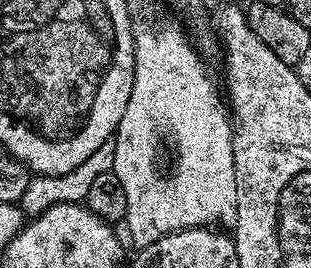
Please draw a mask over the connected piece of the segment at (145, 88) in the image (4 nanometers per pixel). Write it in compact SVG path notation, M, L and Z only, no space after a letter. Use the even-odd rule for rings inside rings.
M144 24L141 28L139 25L134 35L134 86L130 90L130 102L126 102L126 114L122 114L122 122L118 122L116 127L113 162L122 184L136 184L136 196L140 196L140 249L172 232L215 225L215 220L228 224L224 226L235 225L238 190L232 149L232 122L225 101L221 93L220 96L216 93L216 84L204 65L205 57L176 24ZM163 132L168 132L176 147L176 165L172 168L172 176L168 177L160 176L160 168L156 165Z

